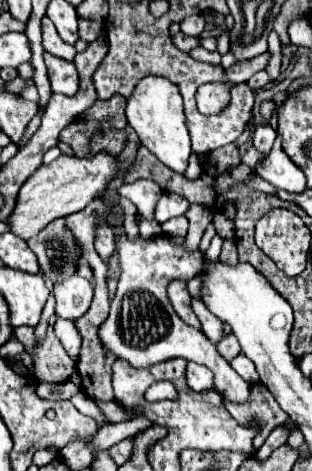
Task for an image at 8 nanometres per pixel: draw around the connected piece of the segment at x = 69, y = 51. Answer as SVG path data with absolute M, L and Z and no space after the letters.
M48 16L42 18L42 46L44 46L46 52L50 52L50 54L54 54L58 58L64 58L64 60L74 60L74 56L76 56L74 46L60 40L58 30L54 28L54 24L52 24L52 20Z

